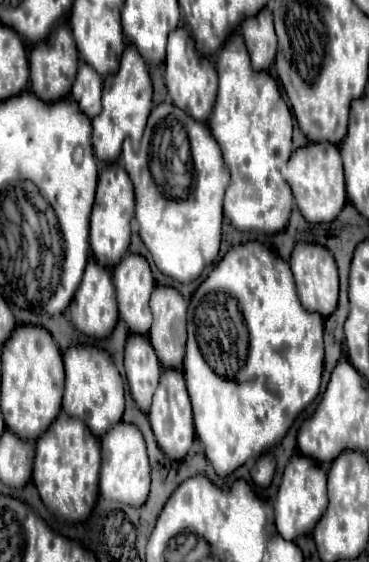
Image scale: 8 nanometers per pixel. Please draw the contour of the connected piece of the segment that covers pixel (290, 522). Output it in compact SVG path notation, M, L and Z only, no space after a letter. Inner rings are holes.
M296 453L292 455L288 467L284 469L282 483L278 489L278 497L274 503L274 515L276 515L276 531L286 541L294 541L300 535L308 535L312 527L316 527L320 515L324 515L328 507L328 495L326 495L326 467L318 465L316 461Z

